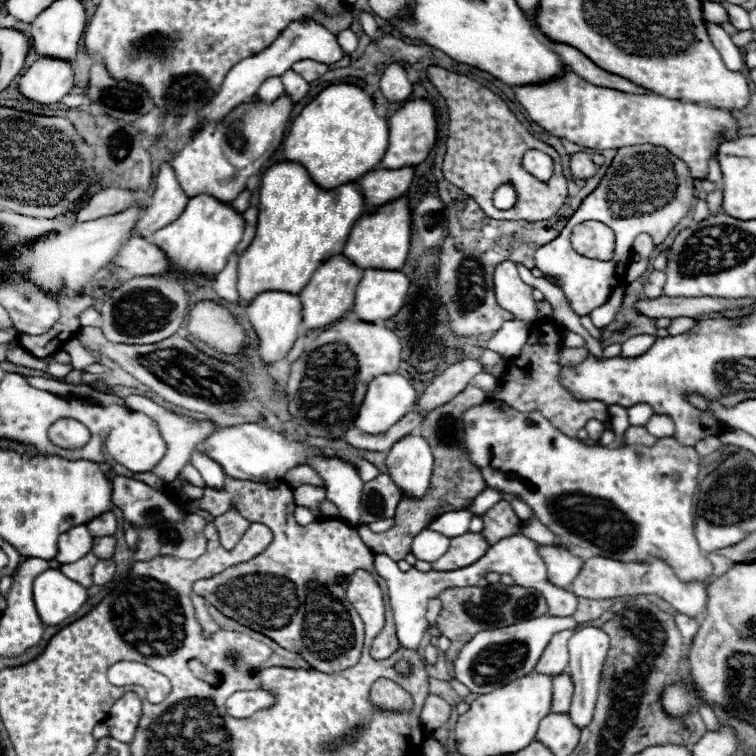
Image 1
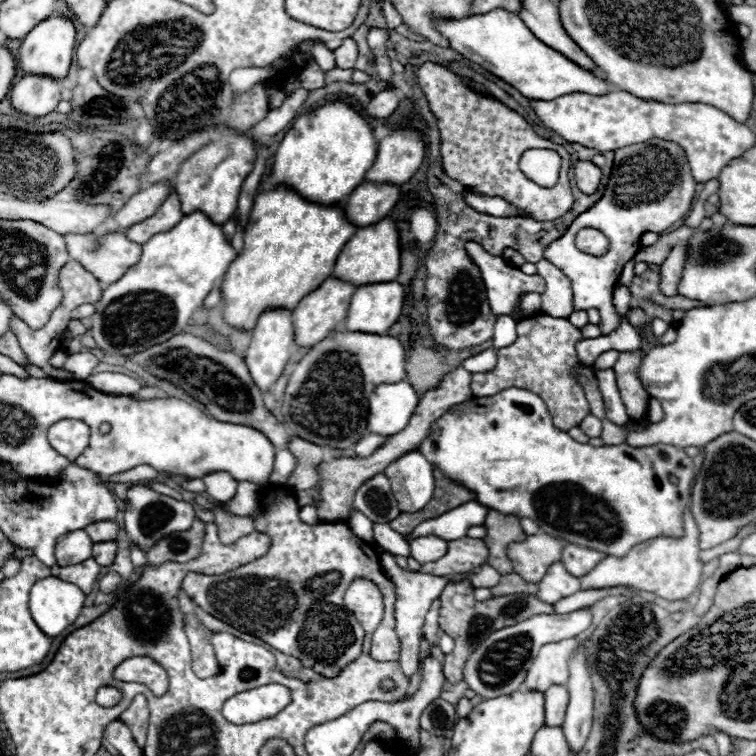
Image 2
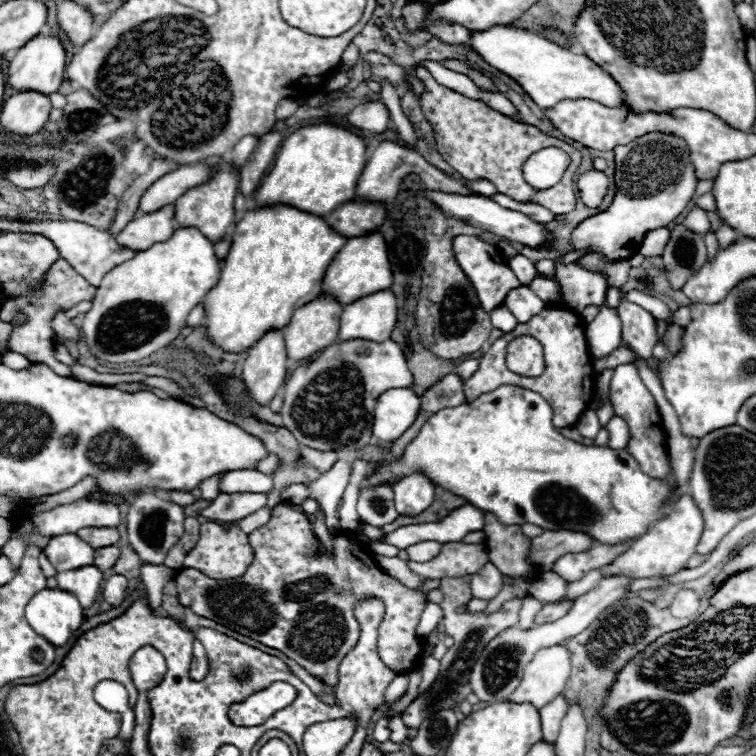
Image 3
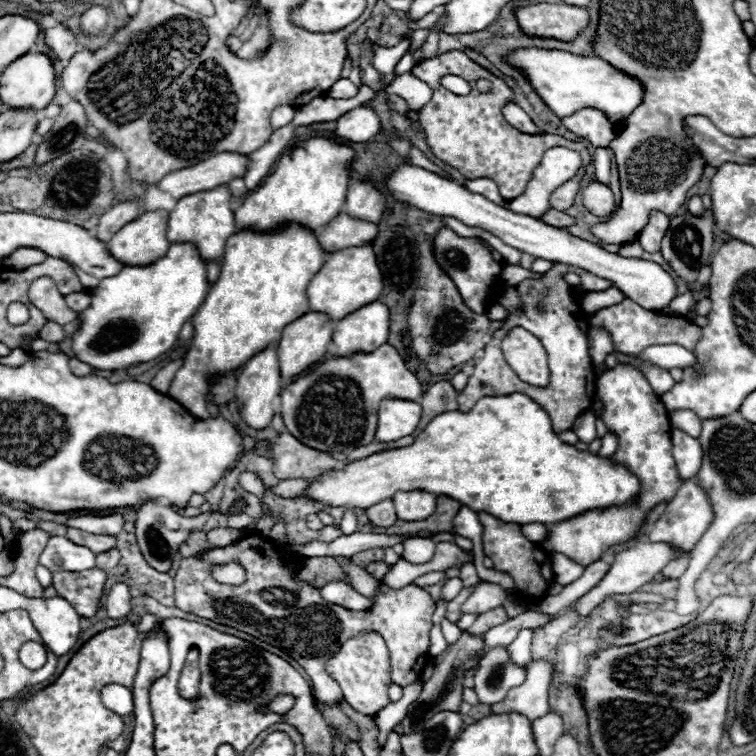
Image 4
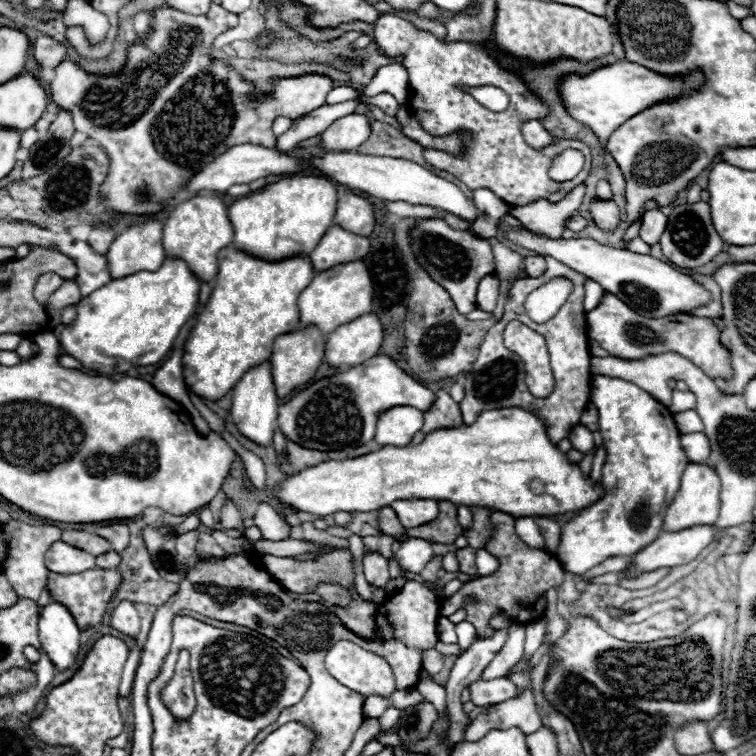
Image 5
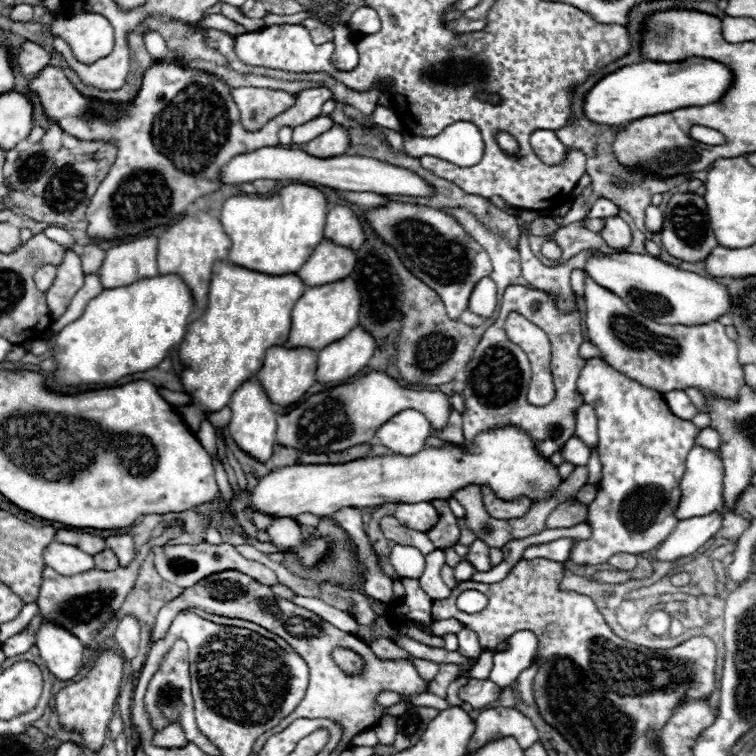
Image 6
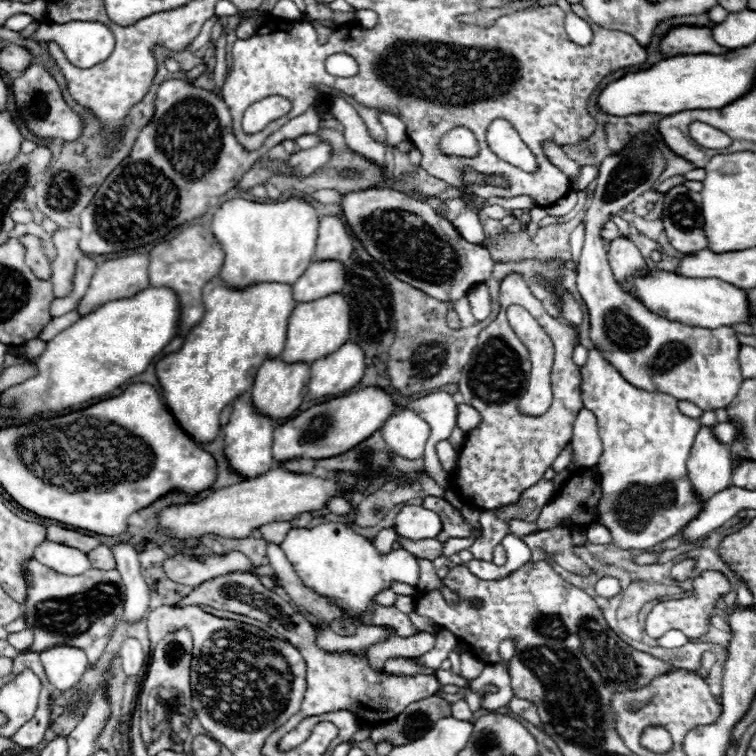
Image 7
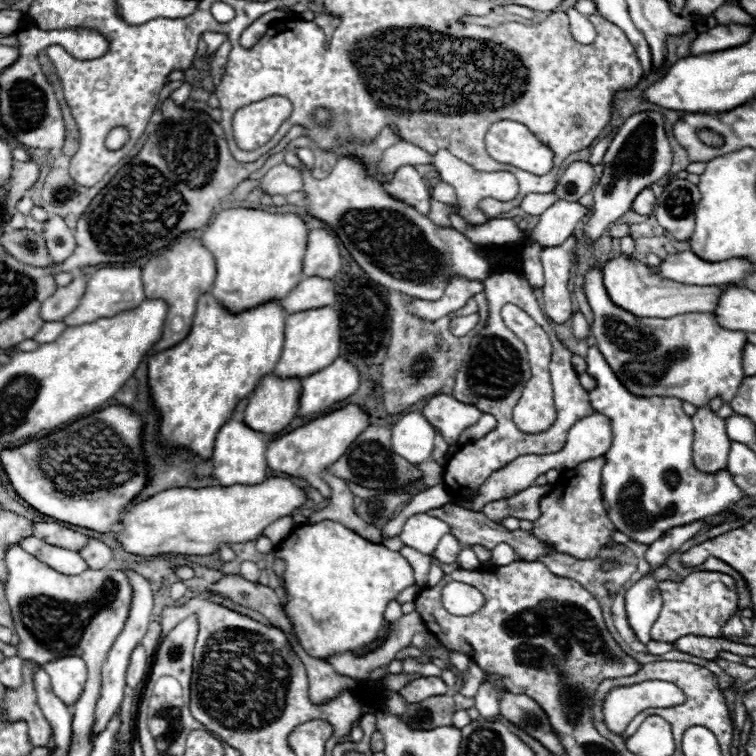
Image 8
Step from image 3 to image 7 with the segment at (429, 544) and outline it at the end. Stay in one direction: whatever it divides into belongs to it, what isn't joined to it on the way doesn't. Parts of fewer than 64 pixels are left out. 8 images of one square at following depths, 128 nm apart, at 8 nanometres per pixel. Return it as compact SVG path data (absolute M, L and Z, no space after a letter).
M340 522L318 524L310 530L292 528L280 548L294 566L304 586L332 600L336 606L354 612L360 618L364 618L364 614L374 604L374 596L382 590L388 590L392 582L414 584L420 576L420 568L414 554L406 552L404 548L380 554L372 542L368 542Z

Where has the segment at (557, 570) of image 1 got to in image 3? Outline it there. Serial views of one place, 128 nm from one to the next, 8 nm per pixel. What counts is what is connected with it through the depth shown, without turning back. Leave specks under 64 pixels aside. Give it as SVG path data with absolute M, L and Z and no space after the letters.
M542 572L534 584L530 586L530 596L534 596L536 600L548 604L548 602L556 602L558 598L562 598L566 594L566 586L568 582L564 582L558 574L554 572Z

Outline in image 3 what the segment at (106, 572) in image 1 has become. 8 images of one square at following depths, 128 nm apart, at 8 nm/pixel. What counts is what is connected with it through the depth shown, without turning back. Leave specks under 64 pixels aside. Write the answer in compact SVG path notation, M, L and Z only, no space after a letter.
M114 574L110 576L106 582L104 582L104 588L102 588L102 596L104 600L110 604L110 606L120 606L126 598L126 588L128 588L128 580L120 574Z

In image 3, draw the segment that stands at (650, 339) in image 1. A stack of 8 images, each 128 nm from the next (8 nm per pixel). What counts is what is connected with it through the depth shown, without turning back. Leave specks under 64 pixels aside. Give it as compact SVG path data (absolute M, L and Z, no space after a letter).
M620 364L614 368L614 376L610 380L610 402L614 408L614 414L620 416L630 430L630 440L626 450L636 458L640 464L640 470L652 478L668 478L670 476L670 464L668 464L668 446L666 446L666 432L662 426L662 416L658 412L654 396L644 386L638 368L634 364Z

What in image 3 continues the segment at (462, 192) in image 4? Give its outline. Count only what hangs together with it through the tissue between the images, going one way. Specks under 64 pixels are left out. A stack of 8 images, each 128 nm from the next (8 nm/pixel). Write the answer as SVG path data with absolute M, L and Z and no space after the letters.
M426 190L426 198L430 198L430 202L434 206L438 206L444 214L456 218L456 220L464 220L472 226L480 226L482 230L488 230L496 236L502 236L510 242L518 242L522 246L530 246L530 248L542 248L542 246L550 246L554 242L552 232L548 232L540 222L534 222L530 216L516 212L516 210L508 210L502 208L500 204L496 204L494 200L482 196L482 194L448 194L448 192L438 192L438 190Z

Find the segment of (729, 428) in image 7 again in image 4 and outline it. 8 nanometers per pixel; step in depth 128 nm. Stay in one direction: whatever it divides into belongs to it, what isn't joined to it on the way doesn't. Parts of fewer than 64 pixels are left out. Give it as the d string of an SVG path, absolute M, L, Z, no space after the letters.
M672 426L672 454L682 480L688 480L698 474L704 456L698 438L692 438L686 432Z

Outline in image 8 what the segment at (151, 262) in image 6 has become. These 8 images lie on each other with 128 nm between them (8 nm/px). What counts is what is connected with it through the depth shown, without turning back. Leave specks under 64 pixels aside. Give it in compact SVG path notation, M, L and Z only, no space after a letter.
M100 268L92 274L88 280L84 298L80 300L80 306L64 318L66 326L80 326L86 322L92 322L96 318L116 316L124 310L132 310L140 306L144 300L144 286L142 286L142 270L140 268Z

